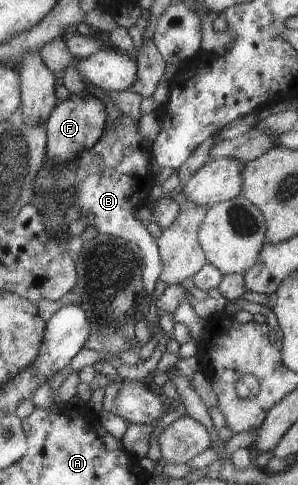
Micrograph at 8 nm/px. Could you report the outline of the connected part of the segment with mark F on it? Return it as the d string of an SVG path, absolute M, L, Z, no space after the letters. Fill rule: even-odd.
M91 93L67 96L57 102L55 107L44 119L46 127L46 157L50 164L64 164L67 160L80 154L96 143L101 137L105 123L105 107Z

